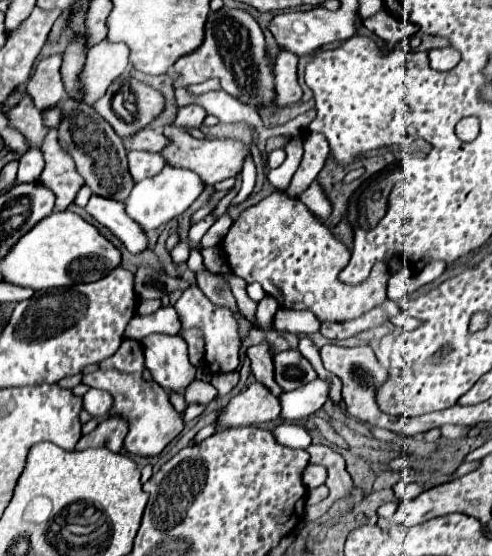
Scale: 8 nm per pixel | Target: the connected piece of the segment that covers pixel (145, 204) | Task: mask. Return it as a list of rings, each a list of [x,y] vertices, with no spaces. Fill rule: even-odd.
[[[166,165],[156,177],[142,179],[134,185],[134,189],[130,191],[130,197],[124,201],[126,213],[142,227],[144,233],[148,233],[160,225],[166,225],[170,219],[182,215],[192,205],[192,201],[202,193],[202,189],[204,189],[204,183],[194,171]]]

